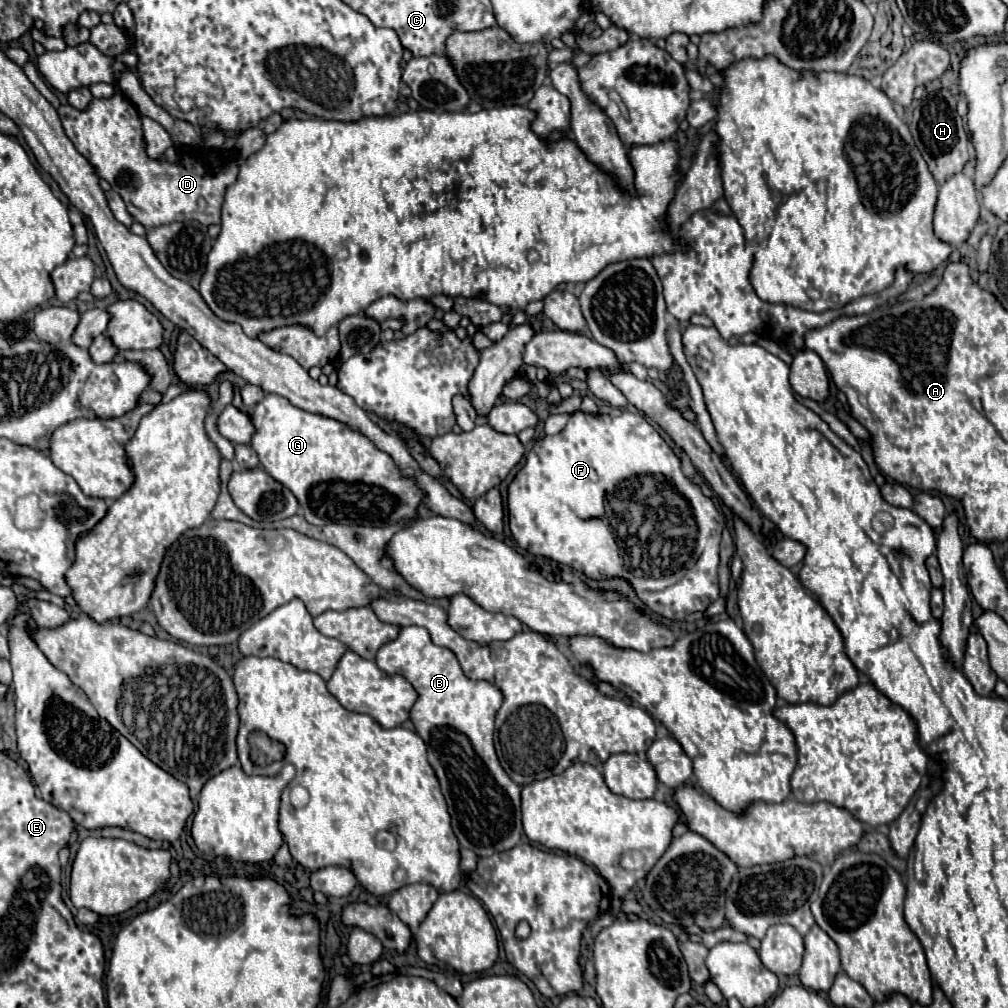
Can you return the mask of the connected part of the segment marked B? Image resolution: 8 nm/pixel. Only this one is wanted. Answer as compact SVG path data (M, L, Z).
M419 626L401 628L397 640L377 652L375 664L387 674L407 678L417 692L411 722L429 748L427 758L441 782L451 826L461 846L483 858L515 848L523 836L521 786L511 782L501 768L493 746L493 722L503 702L501 690L485 680L469 680L455 654L435 646L429 632Z

